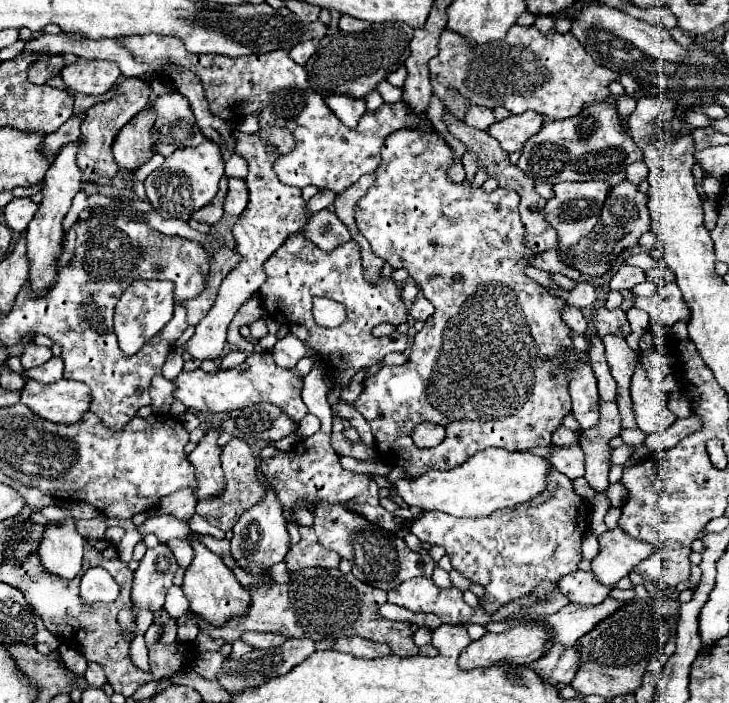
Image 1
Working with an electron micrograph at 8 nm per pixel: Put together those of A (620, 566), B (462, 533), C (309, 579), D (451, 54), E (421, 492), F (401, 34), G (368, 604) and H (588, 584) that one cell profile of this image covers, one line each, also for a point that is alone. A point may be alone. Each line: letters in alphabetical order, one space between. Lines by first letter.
A
B
C G
D
E
F
H

